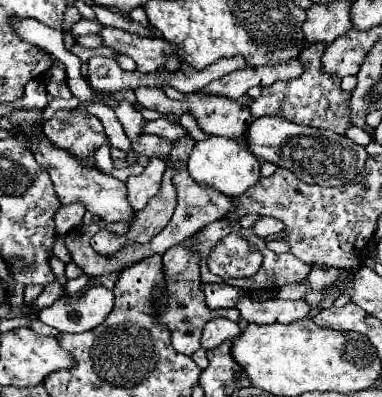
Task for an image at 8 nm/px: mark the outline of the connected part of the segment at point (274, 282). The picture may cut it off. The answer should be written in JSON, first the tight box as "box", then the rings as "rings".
{"box":[230,251,310,291],"rings":[[[270,251],[270,257],[264,257],[264,263],[258,273],[254,273],[248,279],[234,279],[230,285],[242,287],[246,291],[254,289],[278,289],[286,283],[298,283],[304,281],[310,273],[310,265],[302,263],[300,259],[292,255],[276,255]]]}

